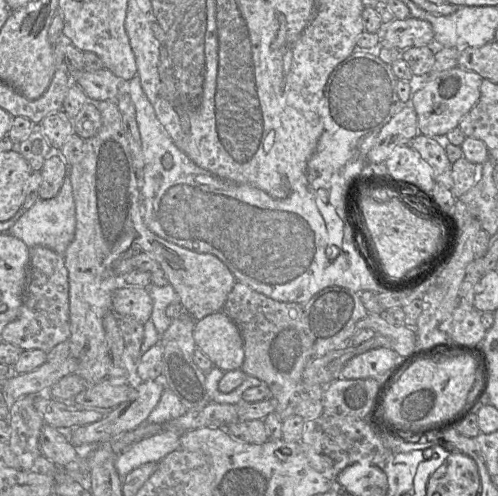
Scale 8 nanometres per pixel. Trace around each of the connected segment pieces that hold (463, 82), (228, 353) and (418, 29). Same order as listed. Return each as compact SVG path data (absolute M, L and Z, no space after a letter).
M459 66L440 73L429 73L427 82L412 94L409 103L417 114L419 133L433 137L446 135L450 130L458 127L460 120L479 99L482 79L476 72Z
M222 311L197 320L193 329L196 347L224 372L238 370L244 362L244 342L236 324Z
M413 17L394 19L388 24L379 45L403 51L410 47L434 45L433 37L432 25L426 20Z

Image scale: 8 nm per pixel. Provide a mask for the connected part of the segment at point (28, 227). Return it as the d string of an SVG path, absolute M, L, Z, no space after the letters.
M64 164L64 166L66 174L58 194L47 200L39 198L7 231L21 239L30 249L35 246L45 246L63 256L74 238L76 228L76 206L70 182L71 165Z

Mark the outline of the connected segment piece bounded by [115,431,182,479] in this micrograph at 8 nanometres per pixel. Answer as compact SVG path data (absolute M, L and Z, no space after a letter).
M162 431L128 447L116 457L115 467L119 476L124 479L139 466L148 462L159 462L169 453L180 449L181 434Z

